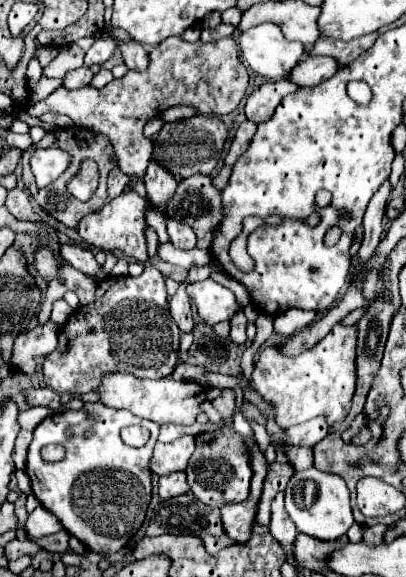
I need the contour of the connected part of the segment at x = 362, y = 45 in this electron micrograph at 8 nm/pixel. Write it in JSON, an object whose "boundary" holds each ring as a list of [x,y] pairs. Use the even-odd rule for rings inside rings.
{"boundary":[[[377,31],[363,35],[363,37],[357,37],[355,41],[327,41],[327,37],[323,37],[313,45],[311,55],[335,57],[339,61],[339,65],[345,67],[351,61],[355,61],[363,51],[367,51],[377,41],[377,37],[379,37]]]}

